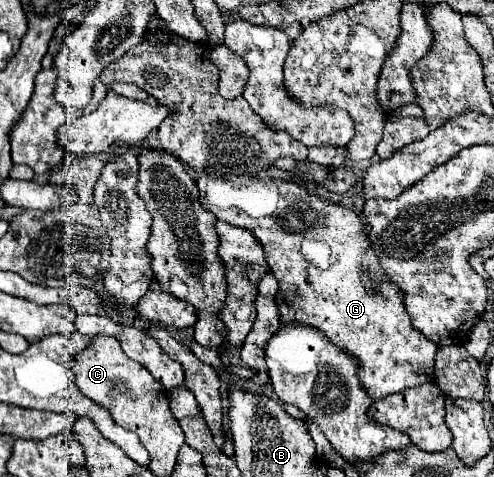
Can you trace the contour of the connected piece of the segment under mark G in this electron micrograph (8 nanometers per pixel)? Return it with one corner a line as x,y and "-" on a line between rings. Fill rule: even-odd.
203,174
197,178
197,186
201,204
213,212
217,220
249,230
263,246
269,272
279,282
275,304
281,314
281,324
299,322
313,326
323,332
331,344
349,352
357,360
357,376
361,386
373,402
433,380
433,358
437,346
411,326
409,314
405,312
403,294
397,286
385,280
385,272
381,272
377,256
369,248
363,224
353,210
327,202
315,194
309,194
303,186
283,180
257,180
247,176
219,178

